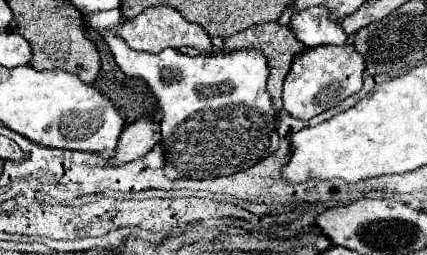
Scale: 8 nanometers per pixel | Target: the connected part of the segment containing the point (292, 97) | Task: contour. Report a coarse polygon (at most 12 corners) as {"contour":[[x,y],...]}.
{"contour":[[352,44],[293,59],[283,109],[311,119],[359,93],[365,61]]}

